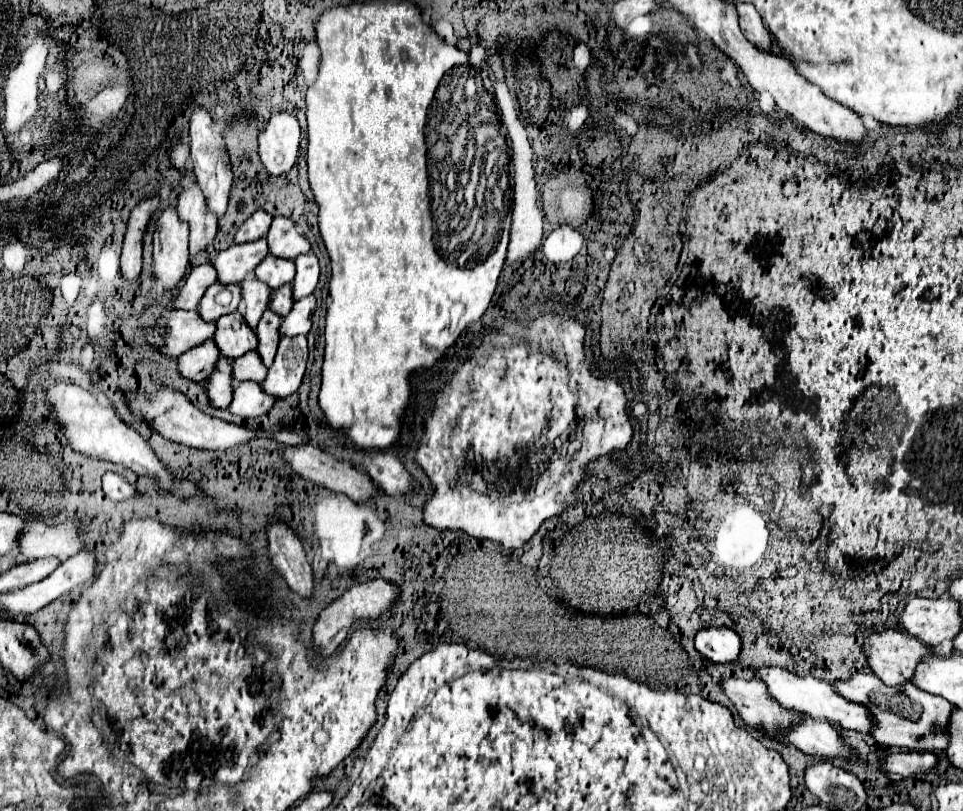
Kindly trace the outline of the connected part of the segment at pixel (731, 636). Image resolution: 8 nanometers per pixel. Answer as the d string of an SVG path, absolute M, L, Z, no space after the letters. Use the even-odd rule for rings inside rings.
M703 629L695 637L695 647L713 663L733 663L741 655L743 643L733 629Z

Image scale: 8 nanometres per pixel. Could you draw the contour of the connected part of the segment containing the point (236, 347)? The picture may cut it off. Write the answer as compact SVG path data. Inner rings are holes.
M233 311L231 315L223 315L217 321L217 331L213 335L221 355L225 357L241 357L247 351L255 349L255 329L247 327L247 323L243 323L243 313Z

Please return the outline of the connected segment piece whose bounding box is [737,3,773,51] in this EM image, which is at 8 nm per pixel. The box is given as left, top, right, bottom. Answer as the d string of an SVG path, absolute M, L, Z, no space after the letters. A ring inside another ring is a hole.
M739 3L737 11L739 11L739 25L741 25L741 31L747 37L747 41L751 41L755 47L759 47L763 51L771 51L773 37L767 31L767 27L763 25L763 19L755 11L755 7L751 7L749 3Z

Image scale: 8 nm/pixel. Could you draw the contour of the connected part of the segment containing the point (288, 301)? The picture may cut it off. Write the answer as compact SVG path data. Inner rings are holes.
M283 285L283 287L279 287L277 291L273 291L273 295L271 295L271 309L275 311L275 313L279 313L279 315L287 315L289 311L291 311L291 307L293 307L293 303L295 303L295 299L291 297L291 285Z

